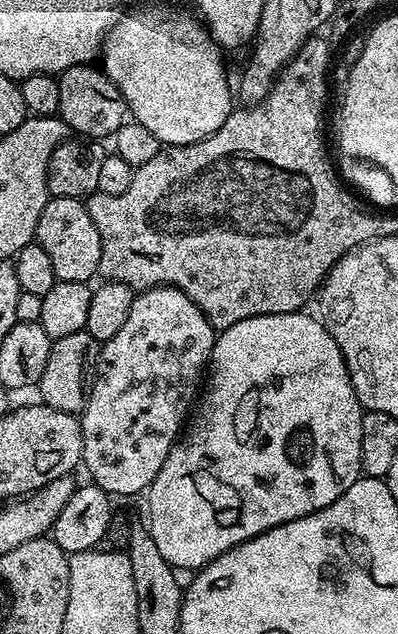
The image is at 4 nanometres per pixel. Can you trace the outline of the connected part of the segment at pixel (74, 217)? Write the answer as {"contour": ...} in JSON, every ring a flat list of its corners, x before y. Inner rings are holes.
{"contour":[[50,197,39,215,36,244,47,251,51,267,55,267,58,281,84,281,97,277,101,268,101,240,99,227,87,211,85,201,79,197]]}

